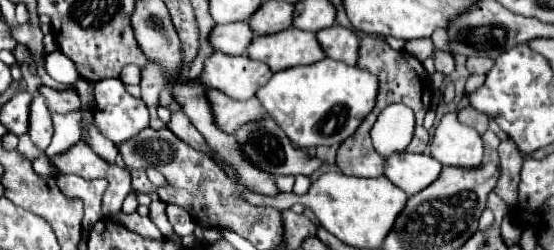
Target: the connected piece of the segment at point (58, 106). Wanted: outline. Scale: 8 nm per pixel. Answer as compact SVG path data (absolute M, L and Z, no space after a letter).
M41 85L39 93L45 97L49 111L55 111L55 113L67 113L67 111L77 109L81 105L79 97L77 97L77 93L73 89L69 89L69 91L57 91L57 89Z

